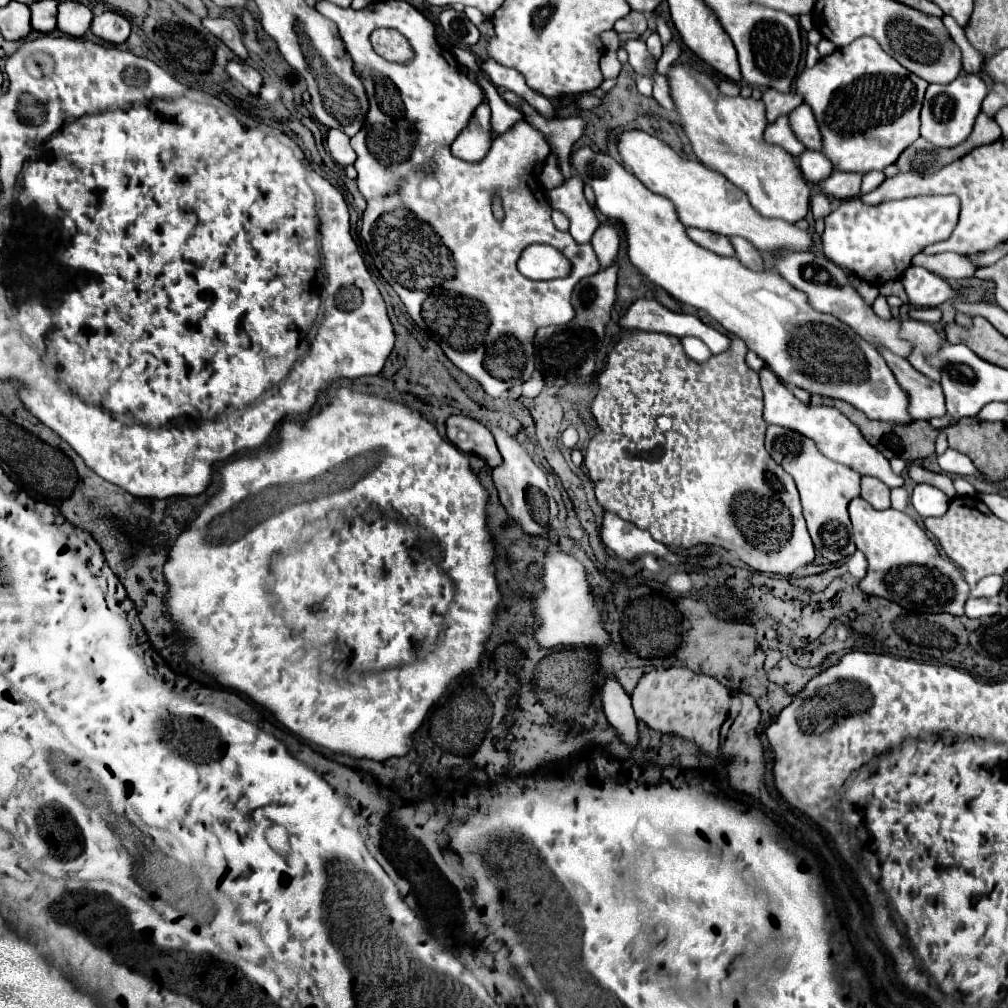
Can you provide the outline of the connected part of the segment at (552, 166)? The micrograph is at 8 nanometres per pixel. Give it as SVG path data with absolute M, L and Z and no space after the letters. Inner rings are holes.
M550 152L550 156L548 156L546 162L544 162L544 170L542 170L542 174L540 174L540 182L544 184L546 190L556 188L558 184L564 182L564 174L562 174L562 170L560 170L560 166L558 166L558 158L556 158L556 154L552 154L552 152Z

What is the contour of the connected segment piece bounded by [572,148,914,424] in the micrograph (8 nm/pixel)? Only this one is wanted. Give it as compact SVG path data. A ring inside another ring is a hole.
M580 148L572 154L572 160L576 172L594 188L598 210L610 220L624 224L630 262L674 300L706 310L730 334L742 338L748 350L756 352L784 384L796 384L808 392L846 400L870 420L914 422L908 414L910 398L900 388L886 360L850 326L814 310L808 296L790 286L778 272L754 272L738 258L718 256L692 242L672 200L644 188L612 156Z

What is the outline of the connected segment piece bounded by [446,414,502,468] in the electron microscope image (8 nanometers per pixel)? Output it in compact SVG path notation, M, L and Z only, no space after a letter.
M452 414L446 420L446 436L452 444L456 444L462 452L474 452L482 460L486 460L488 466L502 464L498 456L498 448L494 444L492 432L480 424L474 418L468 418L464 414Z

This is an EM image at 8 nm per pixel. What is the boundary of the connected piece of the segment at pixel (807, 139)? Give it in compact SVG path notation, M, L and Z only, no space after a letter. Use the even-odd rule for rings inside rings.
M800 104L798 108L794 108L794 112L790 112L790 124L798 140L802 140L808 150L822 150L822 134L808 104Z

